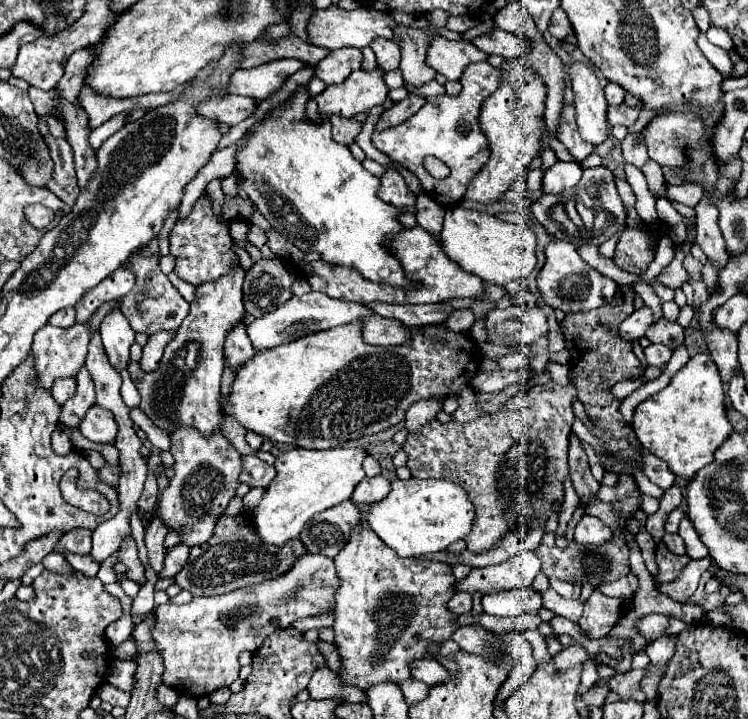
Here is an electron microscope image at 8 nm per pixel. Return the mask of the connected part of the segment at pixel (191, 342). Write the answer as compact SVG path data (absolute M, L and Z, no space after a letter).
M237 264L221 278L197 286L191 310L179 326L177 338L165 348L159 368L153 372L137 372L137 376L133 376L141 394L141 410L157 428L171 434L179 426L191 426L203 436L221 430L223 416L219 410L219 384L223 372L223 342L225 334L245 316L241 302L243 278L245 270Z

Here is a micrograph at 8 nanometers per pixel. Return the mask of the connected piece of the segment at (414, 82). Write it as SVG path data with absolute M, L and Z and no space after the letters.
M411 28L401 30L401 74L407 86L411 88L421 88L423 84L431 82L437 72L431 70L425 62L427 58L427 48L429 42L437 36L433 30L423 30L423 28Z

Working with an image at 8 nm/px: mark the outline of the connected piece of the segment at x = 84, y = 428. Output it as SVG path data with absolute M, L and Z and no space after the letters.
M91 406L85 418L79 424L79 430L85 438L97 444L111 444L117 436L117 422L109 410L101 410L99 406Z

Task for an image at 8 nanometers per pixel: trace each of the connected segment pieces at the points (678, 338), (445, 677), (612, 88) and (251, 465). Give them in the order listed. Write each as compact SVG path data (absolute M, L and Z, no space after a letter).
M661 316L655 324L649 326L645 336L651 342L661 342L665 346L679 346L683 342L683 328L677 322L669 322L665 316Z
M425 658L421 662L413 662L413 678L425 682L429 688L449 682L449 670L435 658Z
M609 82L609 84L605 86L605 98L607 98L607 102L609 102L611 106L613 106L613 104L621 104L623 98L625 98L625 90L623 90L619 84Z
M243 456L243 468L241 468L239 482L249 484L251 488L255 488L255 486L267 488L273 478L275 478L275 468L273 466L259 460L257 456Z

